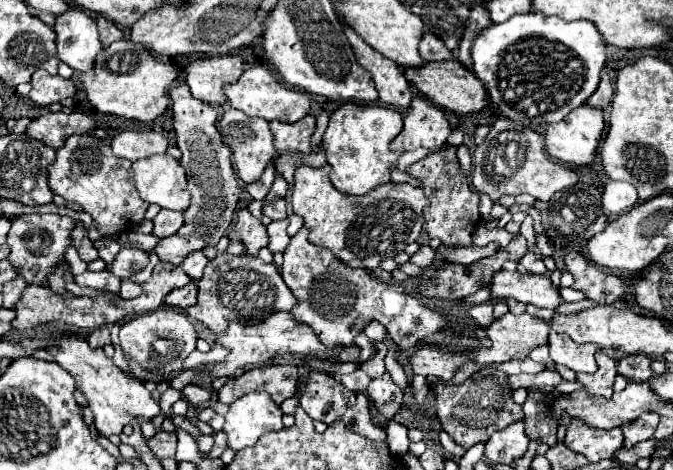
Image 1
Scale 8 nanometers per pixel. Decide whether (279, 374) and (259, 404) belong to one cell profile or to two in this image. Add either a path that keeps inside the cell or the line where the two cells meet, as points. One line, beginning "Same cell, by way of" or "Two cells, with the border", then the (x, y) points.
Two cells, with the border (230, 406), (239, 397), (253, 391), (266, 391), (268, 396), (271, 396), (271, 399), (281, 406)

